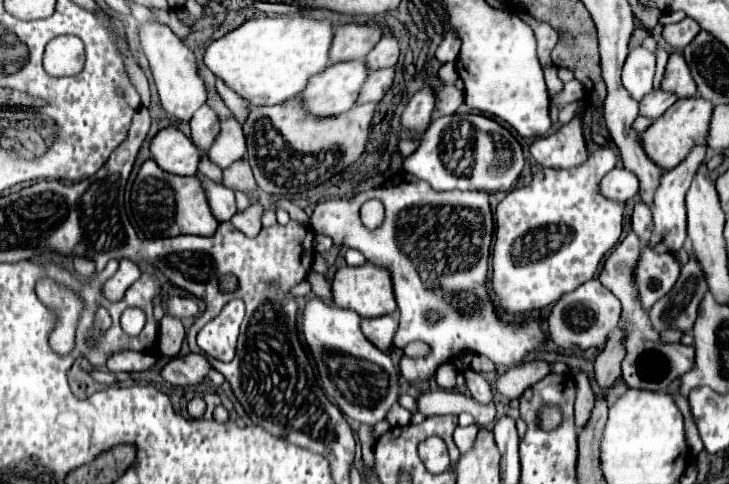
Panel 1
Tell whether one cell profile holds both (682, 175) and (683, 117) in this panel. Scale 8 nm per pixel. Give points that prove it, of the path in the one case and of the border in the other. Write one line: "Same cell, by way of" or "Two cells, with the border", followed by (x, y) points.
Two cells, with the border (662, 171), (677, 167), (682, 161), (687, 160), (692, 149), (706, 145)

